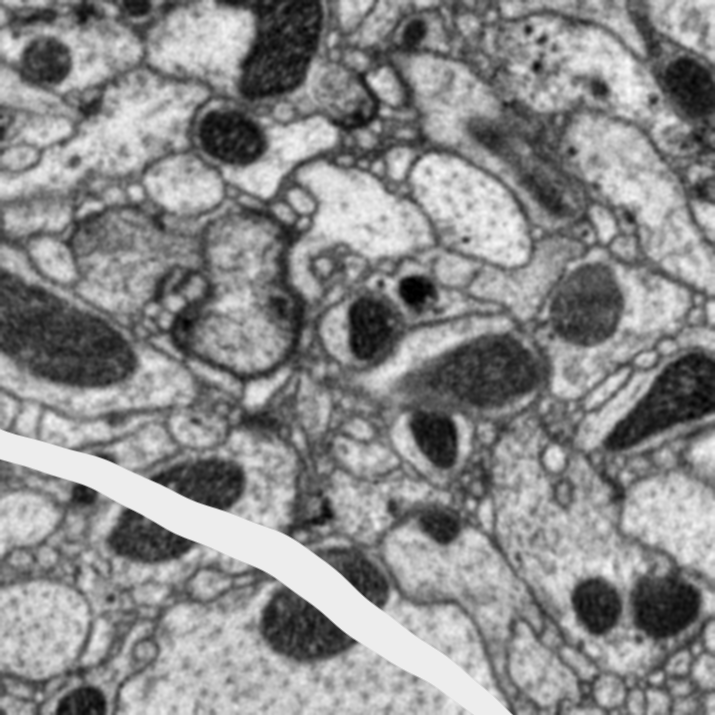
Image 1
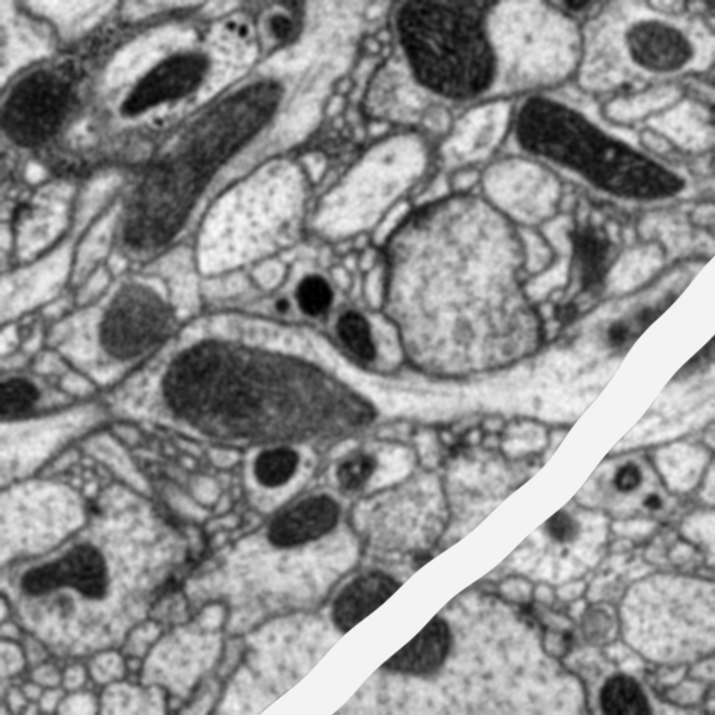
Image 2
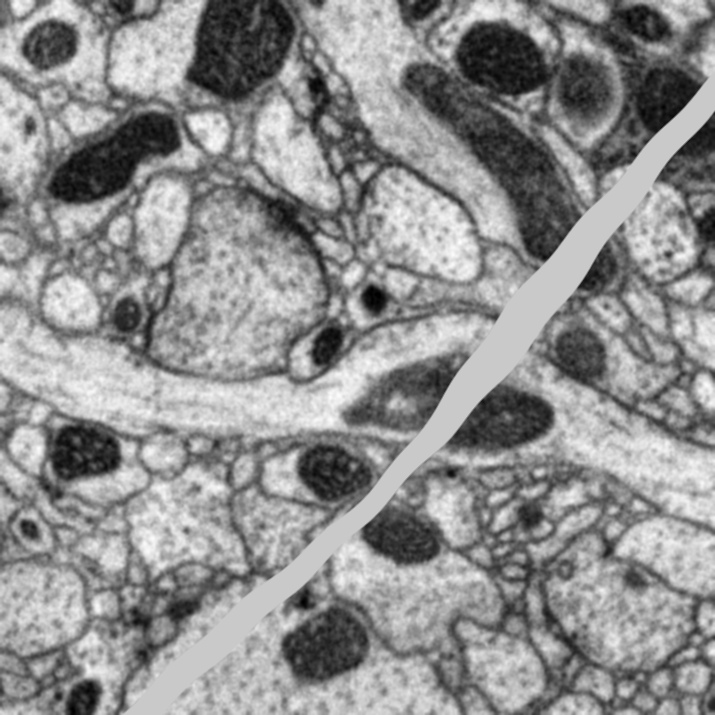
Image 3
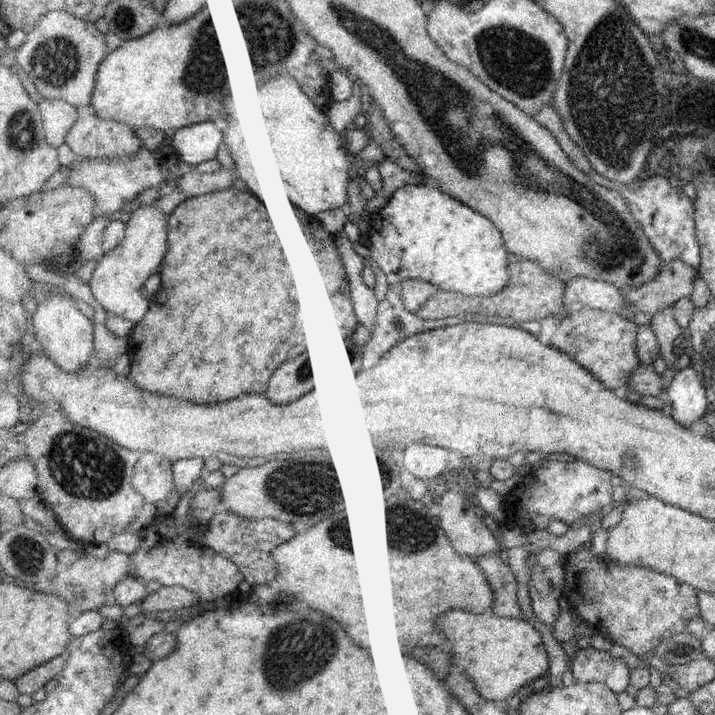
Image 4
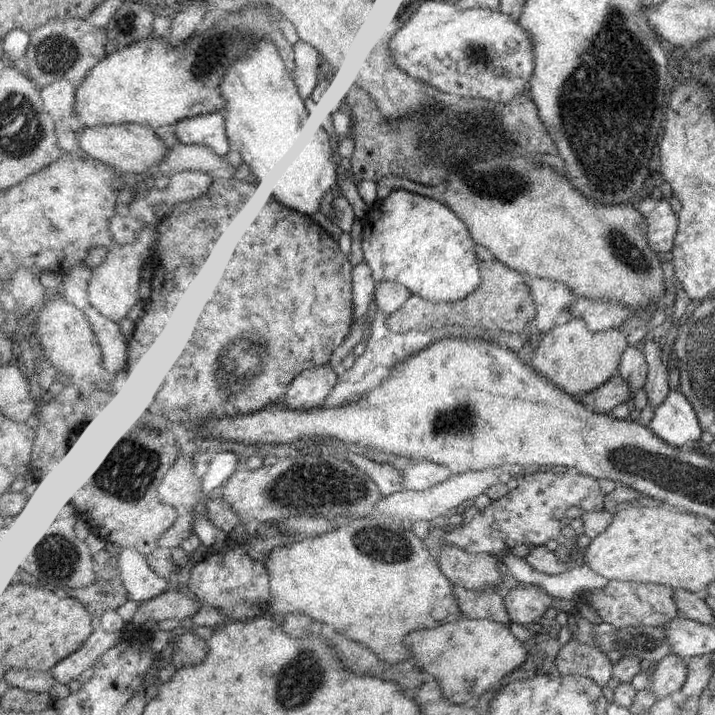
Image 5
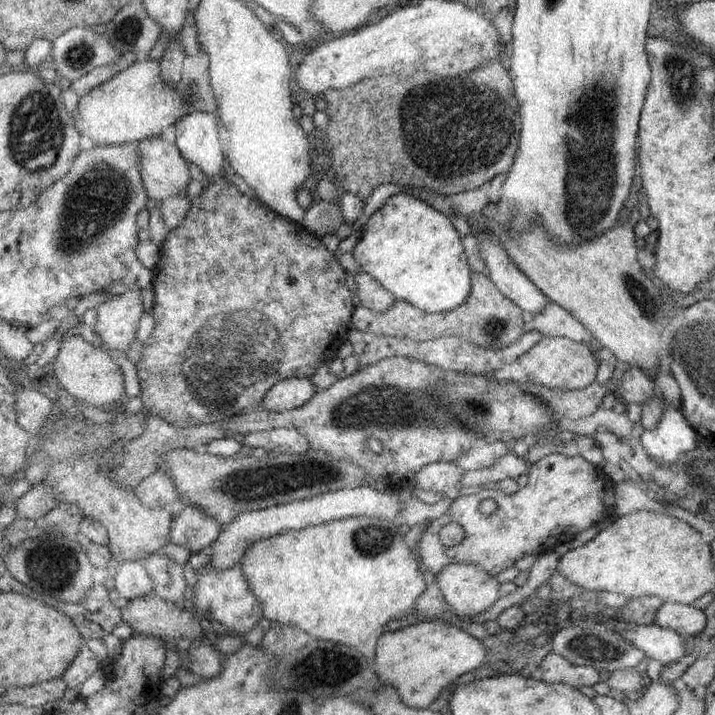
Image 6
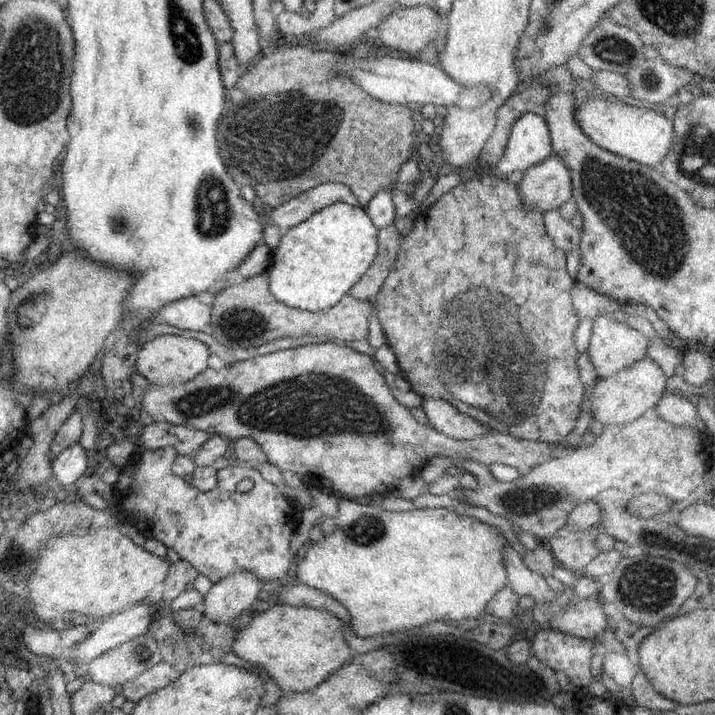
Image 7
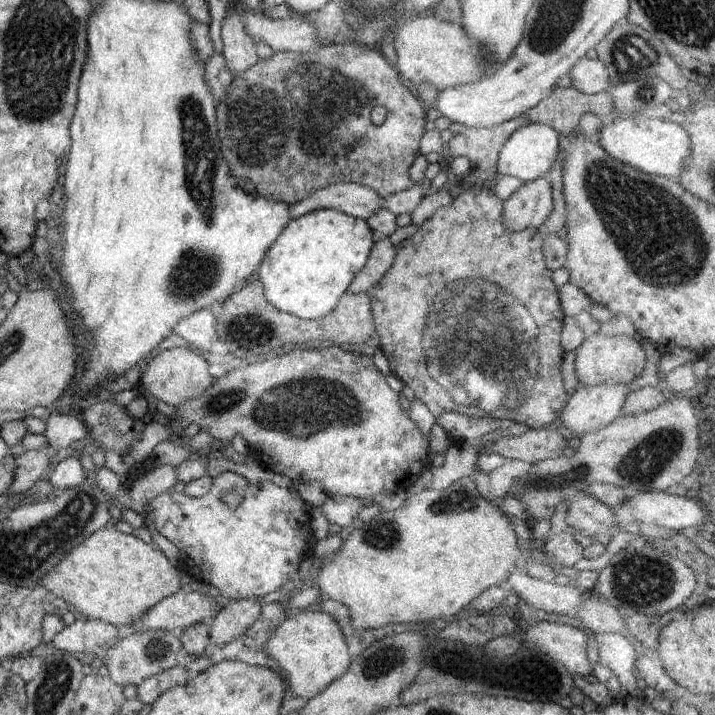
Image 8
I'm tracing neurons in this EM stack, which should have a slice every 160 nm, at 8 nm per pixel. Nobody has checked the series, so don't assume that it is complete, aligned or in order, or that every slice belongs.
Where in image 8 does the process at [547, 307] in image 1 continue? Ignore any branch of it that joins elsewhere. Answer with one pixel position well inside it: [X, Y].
[176, 375]

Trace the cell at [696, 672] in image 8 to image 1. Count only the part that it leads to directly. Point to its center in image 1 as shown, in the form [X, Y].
[33, 630]

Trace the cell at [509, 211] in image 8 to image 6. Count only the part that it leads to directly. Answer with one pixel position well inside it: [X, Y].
[164, 169]

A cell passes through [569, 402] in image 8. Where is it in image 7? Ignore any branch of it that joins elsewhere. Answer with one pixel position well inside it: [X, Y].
[615, 401]

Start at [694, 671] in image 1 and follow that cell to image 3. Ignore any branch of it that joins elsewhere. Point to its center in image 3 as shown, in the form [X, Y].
[694, 678]

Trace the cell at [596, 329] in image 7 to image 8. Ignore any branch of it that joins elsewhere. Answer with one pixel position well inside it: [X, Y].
[618, 360]

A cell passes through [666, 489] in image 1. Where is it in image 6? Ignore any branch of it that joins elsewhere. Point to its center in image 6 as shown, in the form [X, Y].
[645, 554]

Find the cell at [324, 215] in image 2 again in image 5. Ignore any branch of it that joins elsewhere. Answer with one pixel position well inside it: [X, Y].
[271, 125]

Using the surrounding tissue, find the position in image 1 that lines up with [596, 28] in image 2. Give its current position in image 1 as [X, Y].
[119, 37]

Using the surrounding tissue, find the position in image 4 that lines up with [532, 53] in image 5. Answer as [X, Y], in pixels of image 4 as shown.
[538, 48]

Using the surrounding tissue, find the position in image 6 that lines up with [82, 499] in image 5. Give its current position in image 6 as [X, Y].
[62, 490]

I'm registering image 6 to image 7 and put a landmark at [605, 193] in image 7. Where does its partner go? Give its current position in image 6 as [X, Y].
[121, 191]

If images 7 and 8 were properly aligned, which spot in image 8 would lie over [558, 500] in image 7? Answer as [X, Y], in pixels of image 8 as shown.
[548, 490]

